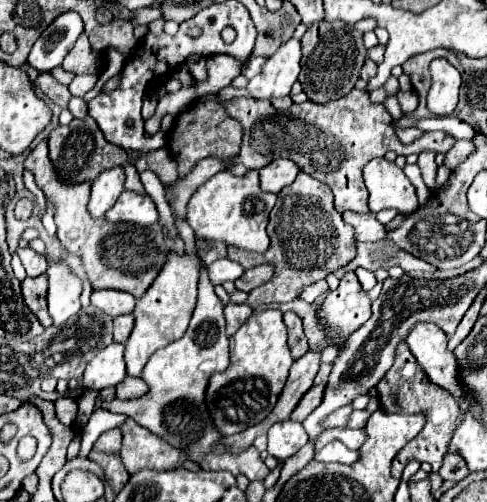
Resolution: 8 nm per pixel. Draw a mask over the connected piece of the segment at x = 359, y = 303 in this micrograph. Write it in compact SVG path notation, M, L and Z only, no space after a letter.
M347 272L341 278L339 288L327 294L317 314L329 328L327 334L333 338L333 342L345 340L371 316L371 302L361 290L355 272Z

